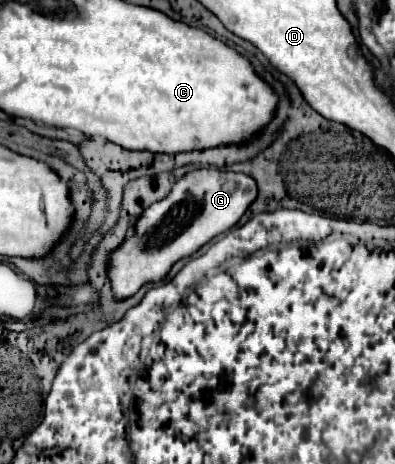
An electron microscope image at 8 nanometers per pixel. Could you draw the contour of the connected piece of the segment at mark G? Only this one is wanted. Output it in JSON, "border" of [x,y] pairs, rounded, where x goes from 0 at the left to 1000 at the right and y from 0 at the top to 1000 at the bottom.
{"border":[[[532,362],[461,379],[415,431],[385,440],[334,474],[314,526],[278,547],[273,599],[294,642],[329,642],[365,612],[405,608],[451,560],[486,552],[542,509],[582,496],[643,427],[648,392],[623,375]]]}

